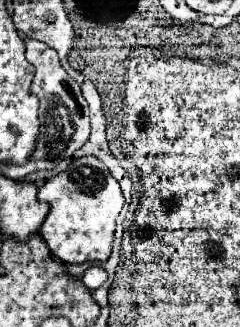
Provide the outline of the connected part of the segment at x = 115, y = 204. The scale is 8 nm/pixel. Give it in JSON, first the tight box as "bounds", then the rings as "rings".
{"bounds":[38,156,124,264],"rings":[[[94,156],[74,158],[72,164],[50,178],[38,190],[40,202],[50,204],[50,212],[40,226],[38,234],[48,244],[54,258],[64,264],[84,264],[84,262],[104,262],[112,250],[116,218],[124,206],[124,196],[120,184],[114,180],[104,162]]]}

